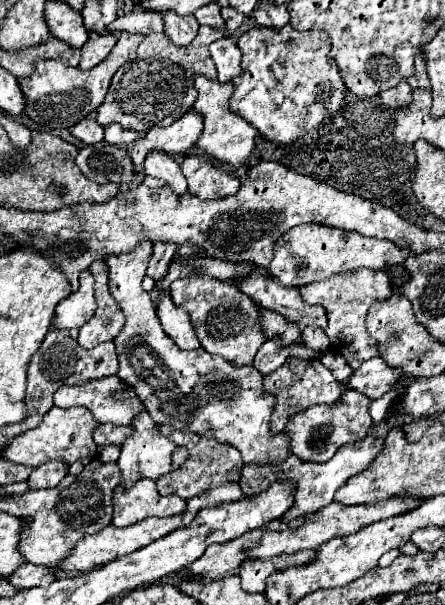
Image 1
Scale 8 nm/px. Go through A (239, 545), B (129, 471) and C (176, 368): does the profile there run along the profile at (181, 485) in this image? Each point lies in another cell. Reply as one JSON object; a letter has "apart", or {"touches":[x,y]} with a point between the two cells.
{"A":"apart","B":{"touches":[162,433]},"C":{"touches":[219,441]}}

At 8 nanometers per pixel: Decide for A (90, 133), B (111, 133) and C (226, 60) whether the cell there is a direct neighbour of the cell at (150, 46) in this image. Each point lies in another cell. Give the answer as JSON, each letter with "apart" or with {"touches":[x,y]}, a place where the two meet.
{"A":{"touches":[97,120]},"B":{"touches":[125,127]},"C":{"touches":[211,56]}}

